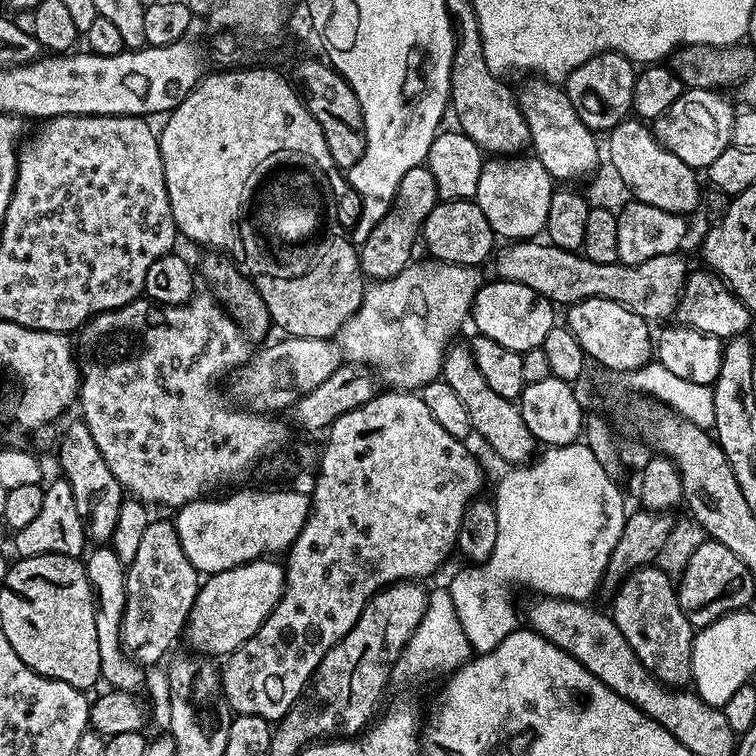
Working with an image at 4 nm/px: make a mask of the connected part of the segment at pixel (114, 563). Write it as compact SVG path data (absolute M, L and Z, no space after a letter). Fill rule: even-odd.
M96 546L92 553L87 553L84 560L84 569L88 575L88 581L92 587L92 603L96 605L96 613L94 614L94 626L98 629L98 658L100 659L100 680L105 685L111 686L113 689L121 692L135 693L136 688L140 688L144 684L145 669L137 664L120 644L120 627L122 626L122 614L126 604L126 566L118 558L118 554L114 554L114 550L110 546Z

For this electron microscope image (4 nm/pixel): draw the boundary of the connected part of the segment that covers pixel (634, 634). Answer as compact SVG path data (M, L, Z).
M641 566L628 573L620 581L615 589L615 592L617 592L616 597L612 600L610 615L613 622L618 626L622 638L626 638L626 642L630 642L630 650L634 650L634 654L638 654L638 662L642 662L642 666L646 666L646 670L650 670L652 676L655 676L661 684L684 686L692 678L692 637L694 627L692 628L691 622L688 621L690 619L689 613L678 602L673 577L671 580L662 569L656 567Z

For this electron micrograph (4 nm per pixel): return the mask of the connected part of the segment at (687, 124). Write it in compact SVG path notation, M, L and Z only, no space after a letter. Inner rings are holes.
M687 89L666 114L662 114L654 121L654 131L656 141L665 148L670 150L686 166L697 170L706 170L726 150L732 142L732 127L736 112L728 100L723 100L721 93L710 89Z

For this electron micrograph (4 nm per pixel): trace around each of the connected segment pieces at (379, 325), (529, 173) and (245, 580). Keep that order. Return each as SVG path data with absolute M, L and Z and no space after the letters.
M425 261L412 262L393 277L369 283L358 310L340 327L336 335L341 355L347 361L349 359L356 364L380 368L380 376L387 383L385 385L397 391L418 390L430 381L439 379L444 353L448 351L453 339L451 336L463 326L464 320L466 324L469 319L472 303L482 283L479 267Z
M535 155L492 156L483 164L474 199L497 237L506 240L533 239L544 232L553 191L552 176Z
M261 558L230 570L213 572L201 583L186 625L186 636L201 648L201 653L227 657L259 630L284 593L285 565L272 560L275 559Z

